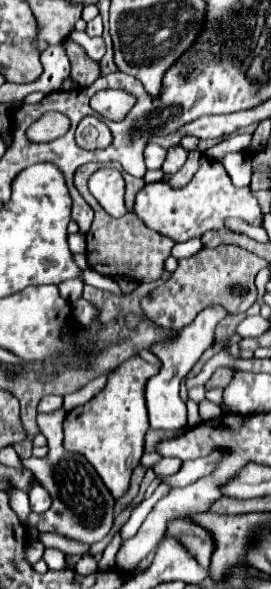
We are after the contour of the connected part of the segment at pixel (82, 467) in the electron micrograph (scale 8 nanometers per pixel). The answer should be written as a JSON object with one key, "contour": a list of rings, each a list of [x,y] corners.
{"contour":[[[56,410],[48,414],[38,414],[40,430],[48,438],[48,454],[44,458],[26,458],[24,468],[30,470],[36,480],[48,490],[52,496],[52,508],[44,512],[44,516],[30,514],[28,526],[38,528],[40,532],[56,532],[70,540],[78,540],[84,544],[96,544],[102,538],[108,536],[114,524],[114,496],[104,486],[92,464],[76,452],[68,452],[62,446],[62,422],[64,422],[66,410]]]}

